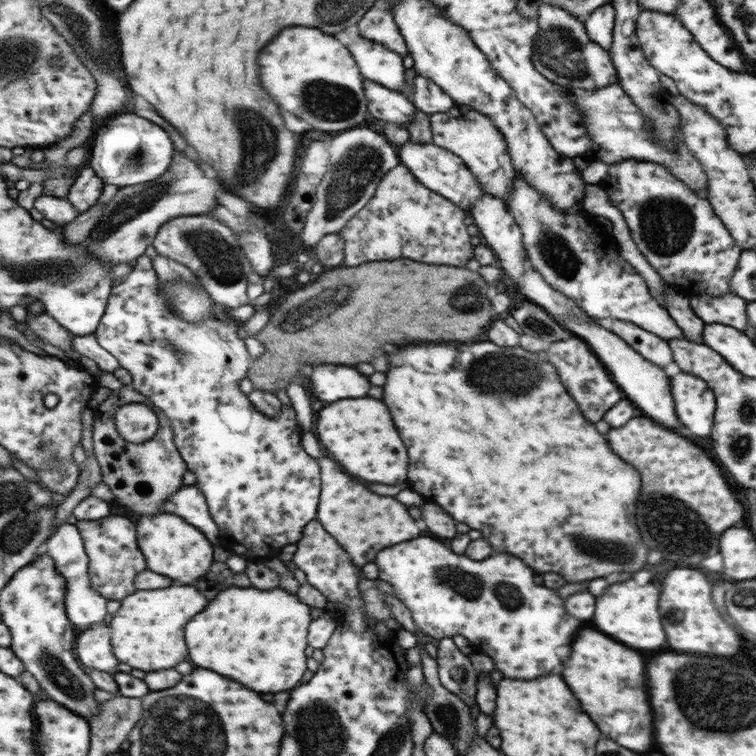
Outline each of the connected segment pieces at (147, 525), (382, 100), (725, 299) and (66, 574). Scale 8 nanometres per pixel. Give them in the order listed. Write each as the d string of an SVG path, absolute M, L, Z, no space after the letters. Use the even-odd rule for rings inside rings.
M163 512L157 516L142 516L136 523L138 526L138 543L143 546L143 554L147 554L149 570L169 576L171 580L193 584L201 578L213 558L211 558L211 544L205 540L206 535L196 526L175 513Z
M364 81L364 86L366 96L369 98L368 108L373 118L381 122L393 122L405 128L409 126L416 112L412 100L397 91L388 90L370 81Z
M733 293L725 296L688 295L691 310L704 323L719 323L739 331L747 326L746 301Z
M67 522L55 530L53 536L45 544L45 554L51 556L59 574L66 581L67 614L71 622L80 631L90 628L96 622L103 622L107 616L107 598L101 592L94 590L92 579L89 576L90 558L86 551L85 539L77 524Z

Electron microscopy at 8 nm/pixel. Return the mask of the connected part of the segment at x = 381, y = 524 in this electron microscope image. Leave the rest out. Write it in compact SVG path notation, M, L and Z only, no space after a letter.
M319 458L323 462L323 498L319 498L319 522L327 526L327 532L333 538L339 538L343 542L343 550L355 558L355 566L360 568L367 564L373 563L375 554L381 548L387 548L391 544L411 540L419 534L413 518L407 514L405 506L391 496L377 496L357 484L351 476L341 472L341 468L327 458Z

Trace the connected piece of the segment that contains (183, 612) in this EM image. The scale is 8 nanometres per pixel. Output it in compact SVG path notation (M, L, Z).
M171 586L159 590L137 590L122 601L121 610L111 620L115 630L115 656L145 672L175 668L189 658L185 644L185 626L201 612L207 600L193 586Z

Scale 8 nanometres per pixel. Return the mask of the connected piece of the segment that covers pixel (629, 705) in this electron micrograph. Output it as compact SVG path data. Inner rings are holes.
M583 630L579 642L575 642L575 654L571 654L567 670L563 670L563 678L571 682L571 690L579 694L579 702L587 706L587 714L599 722L599 730L603 730L607 738L633 752L649 750L653 742L653 722L645 692L645 664L637 652L595 630Z

